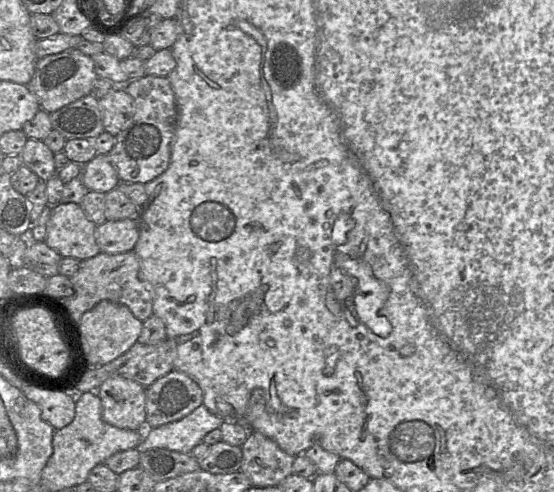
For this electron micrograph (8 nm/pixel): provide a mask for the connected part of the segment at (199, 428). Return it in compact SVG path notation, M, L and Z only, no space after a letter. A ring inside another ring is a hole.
M202 404L180 420L151 429L145 426L144 437L136 449L142 453L152 448L164 448L188 454L203 442L207 433L220 428L224 421Z

